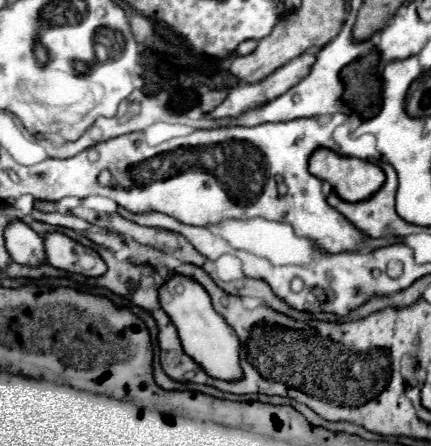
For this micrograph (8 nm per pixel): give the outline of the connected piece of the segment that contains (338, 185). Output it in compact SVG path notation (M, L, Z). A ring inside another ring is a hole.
M318 149L310 157L308 171L332 185L336 195L348 203L366 201L386 181L384 171L356 157L342 157L330 149Z

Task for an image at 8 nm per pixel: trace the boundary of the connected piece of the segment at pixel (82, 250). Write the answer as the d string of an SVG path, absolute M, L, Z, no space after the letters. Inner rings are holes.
M48 233L44 235L44 249L46 261L62 271L78 273L84 277L100 277L106 273L106 263L100 259L94 249L82 247L80 243L68 239L62 233Z

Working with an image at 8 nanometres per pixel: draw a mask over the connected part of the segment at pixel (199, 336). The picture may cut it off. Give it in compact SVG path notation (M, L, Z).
M174 275L160 289L160 305L176 325L184 353L192 357L210 377L222 381L238 381L244 373L240 369L240 339L236 331L224 321L220 313L214 311L212 301L202 285L194 279Z

